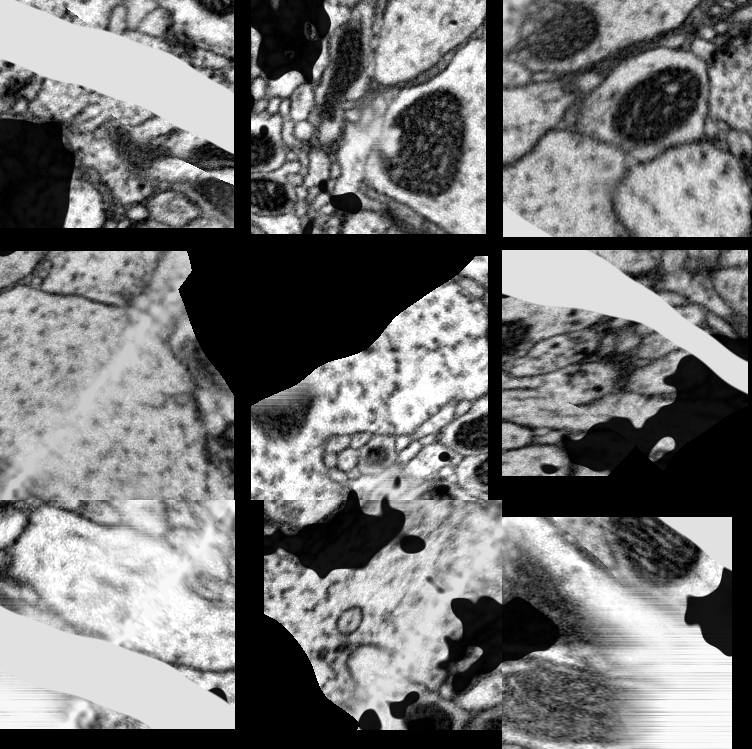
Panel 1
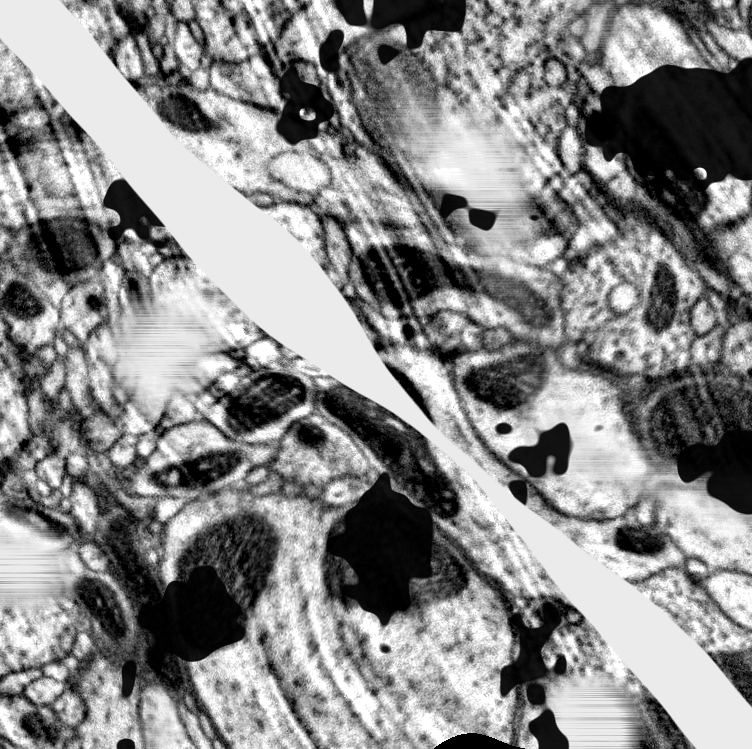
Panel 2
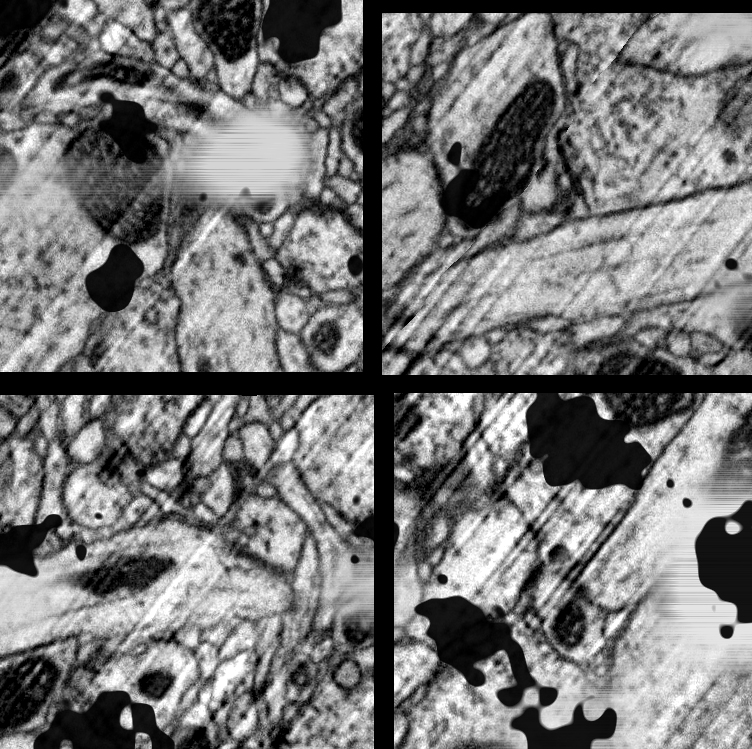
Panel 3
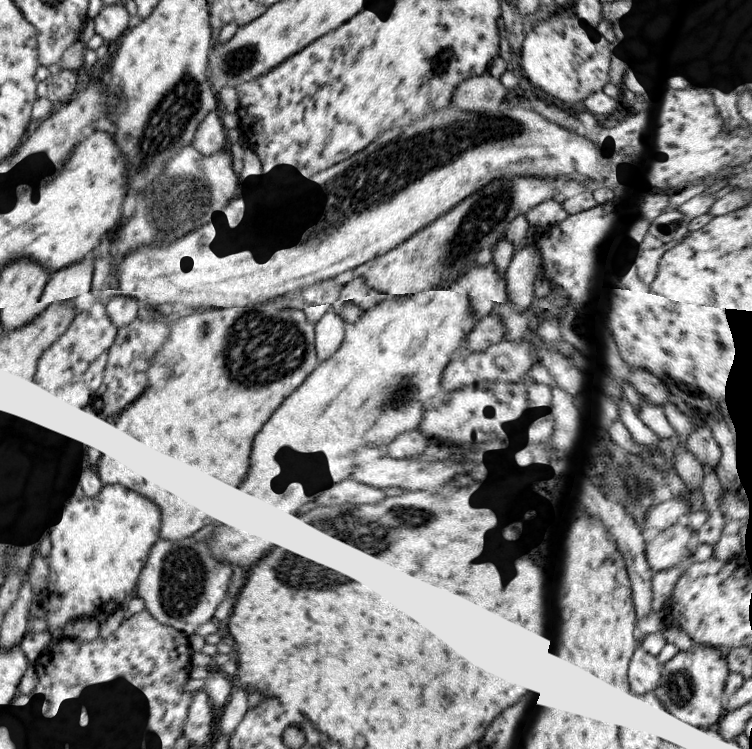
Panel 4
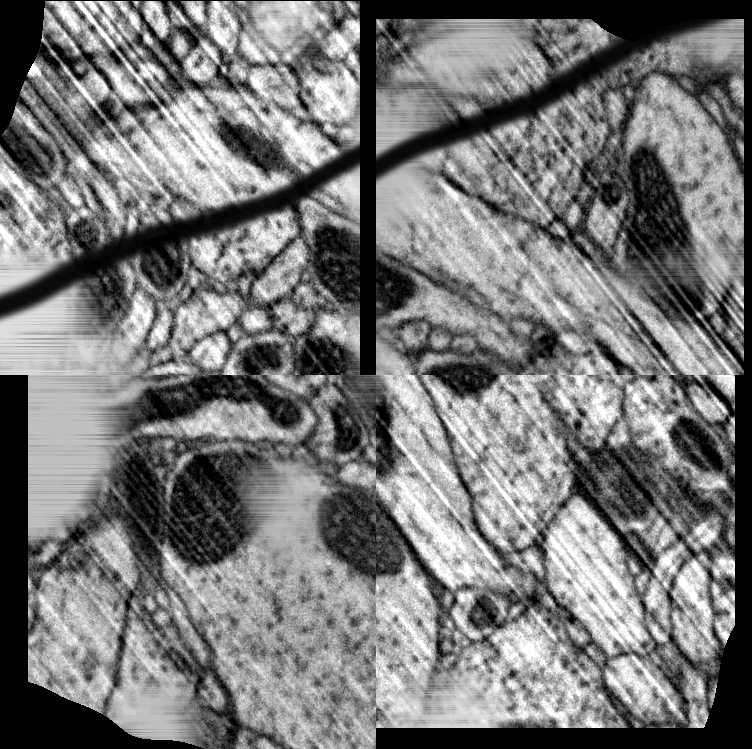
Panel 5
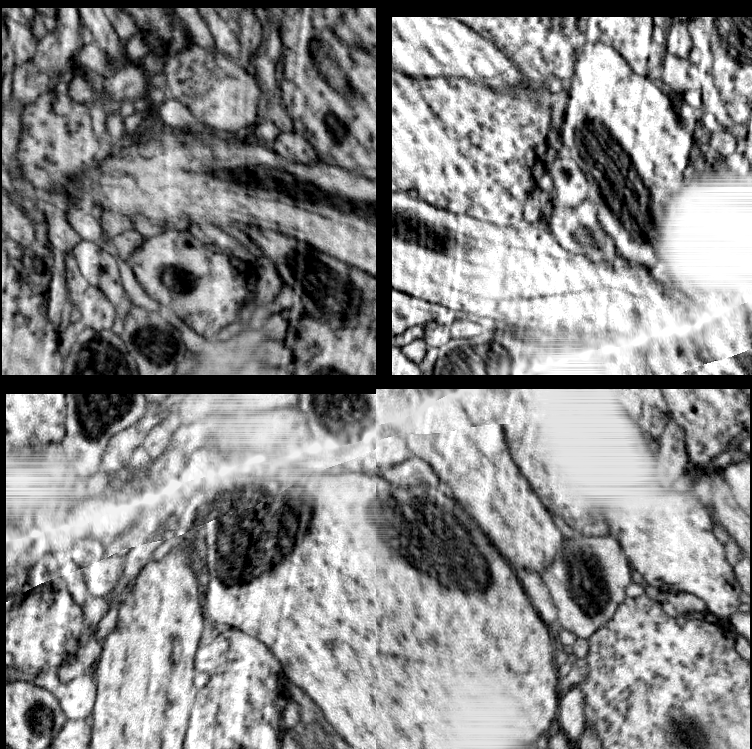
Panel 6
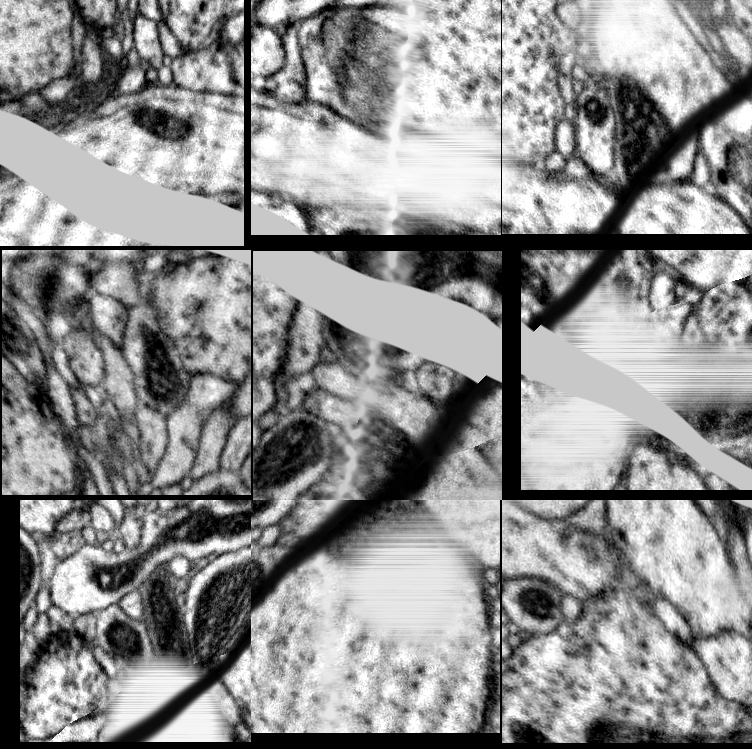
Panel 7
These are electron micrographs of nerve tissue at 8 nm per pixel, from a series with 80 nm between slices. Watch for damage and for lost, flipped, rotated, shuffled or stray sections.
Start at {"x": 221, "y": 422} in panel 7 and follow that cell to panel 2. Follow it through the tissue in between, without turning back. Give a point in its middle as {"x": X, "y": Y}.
{"x": 182, "y": 410}

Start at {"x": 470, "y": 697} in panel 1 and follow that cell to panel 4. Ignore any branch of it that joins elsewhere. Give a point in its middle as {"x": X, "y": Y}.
{"x": 210, "y": 136}

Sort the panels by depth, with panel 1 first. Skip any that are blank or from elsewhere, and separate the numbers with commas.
1, 4, 6, 3, 5, 7, 2

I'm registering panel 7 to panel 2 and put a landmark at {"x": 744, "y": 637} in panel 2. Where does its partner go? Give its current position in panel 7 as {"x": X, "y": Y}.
{"x": 727, "y": 715}

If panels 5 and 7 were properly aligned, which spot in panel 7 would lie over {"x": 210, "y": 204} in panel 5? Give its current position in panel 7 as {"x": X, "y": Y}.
{"x": 129, "y": 254}

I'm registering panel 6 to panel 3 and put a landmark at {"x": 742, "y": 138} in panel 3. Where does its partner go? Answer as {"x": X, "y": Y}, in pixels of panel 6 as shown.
{"x": 349, "y": 127}

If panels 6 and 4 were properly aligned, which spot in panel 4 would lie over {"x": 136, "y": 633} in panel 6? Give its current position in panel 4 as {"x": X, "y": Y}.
{"x": 602, "y": 610}

